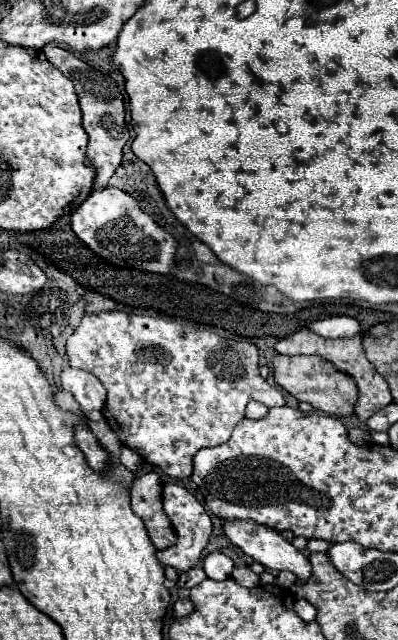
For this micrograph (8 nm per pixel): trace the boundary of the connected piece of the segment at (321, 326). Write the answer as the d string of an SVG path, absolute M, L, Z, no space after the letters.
M325 317L321 321L315 321L309 325L311 331L315 331L321 337L337 339L337 337L353 337L361 333L361 323L353 317Z

